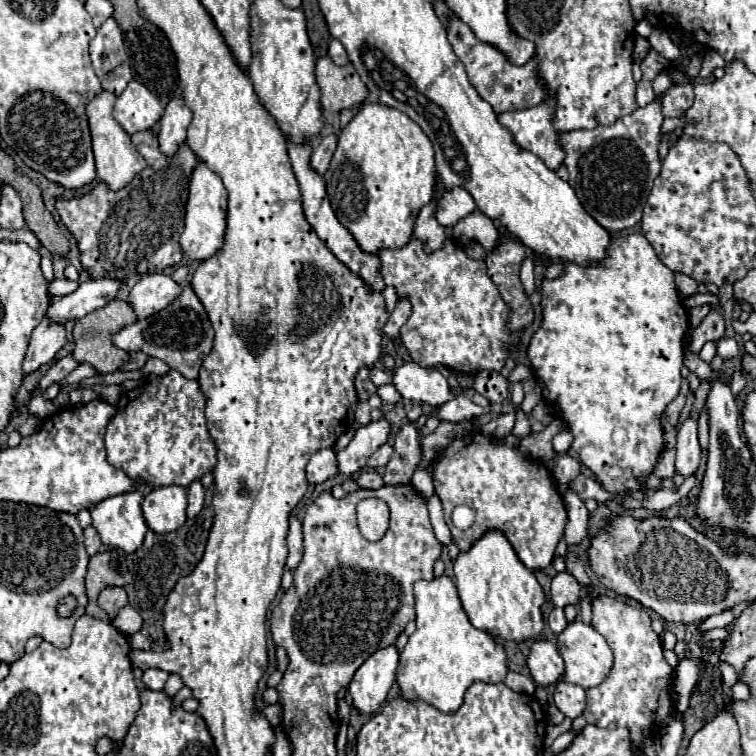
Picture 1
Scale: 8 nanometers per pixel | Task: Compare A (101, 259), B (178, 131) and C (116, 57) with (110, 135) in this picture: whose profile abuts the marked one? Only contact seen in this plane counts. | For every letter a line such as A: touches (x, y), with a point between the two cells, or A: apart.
A: touches (135, 176)
B: apart
C: touches (110, 92)

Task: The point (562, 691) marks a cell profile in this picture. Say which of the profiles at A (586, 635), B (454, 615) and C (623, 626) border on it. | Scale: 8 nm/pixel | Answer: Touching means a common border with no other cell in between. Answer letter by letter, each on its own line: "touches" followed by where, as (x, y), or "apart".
A: touches (573, 683)
B: apart
C: touches (585, 701)

